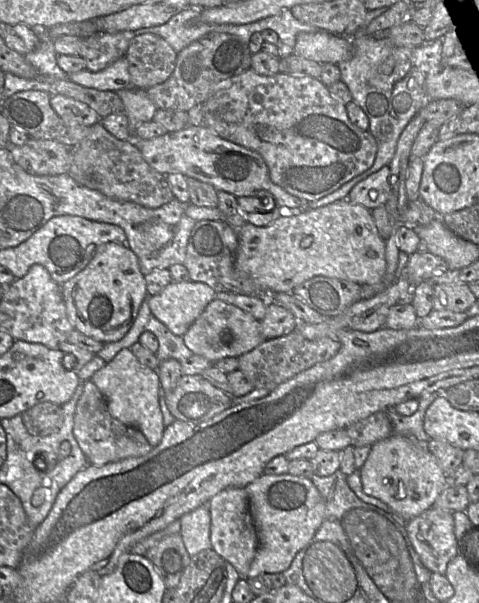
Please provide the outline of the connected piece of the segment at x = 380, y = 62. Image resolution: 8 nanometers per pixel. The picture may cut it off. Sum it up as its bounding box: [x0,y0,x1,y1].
[316,32,444,206]

